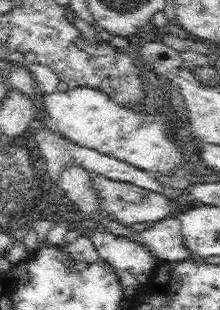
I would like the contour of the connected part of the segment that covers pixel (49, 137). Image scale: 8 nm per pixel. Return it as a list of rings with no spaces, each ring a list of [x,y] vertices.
[[[38,120],[28,130],[33,133],[34,140],[40,148],[40,154],[42,154],[42,160],[47,165],[52,176],[60,176],[61,172],[64,172],[70,167],[80,167],[87,170],[91,174],[103,176],[110,180],[122,181],[125,183],[132,183],[142,188],[149,188],[150,190],[162,190],[161,183],[156,179],[150,179],[145,170],[136,168],[128,163],[123,163],[121,160],[114,158],[113,156],[98,152],[93,148],[78,144],[66,138],[64,135],[56,132],[48,121]]]

